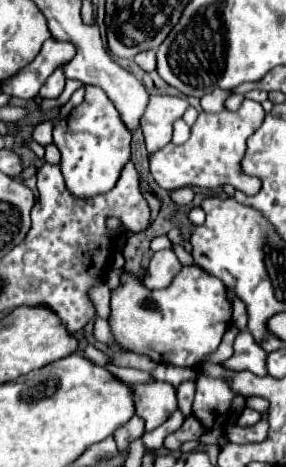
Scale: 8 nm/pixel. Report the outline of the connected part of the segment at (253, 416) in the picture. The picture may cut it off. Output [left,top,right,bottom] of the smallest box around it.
[238,407,260,427]

